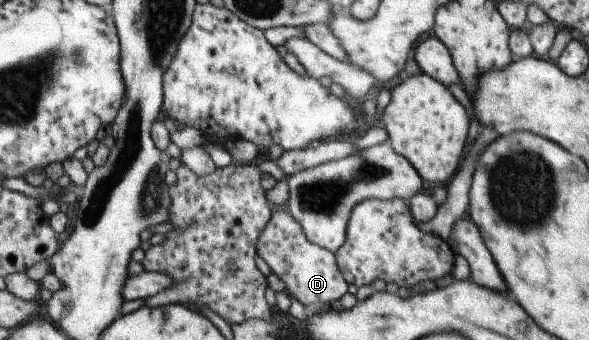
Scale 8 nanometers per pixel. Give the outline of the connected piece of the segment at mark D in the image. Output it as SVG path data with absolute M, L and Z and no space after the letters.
M287 211L271 213L255 243L255 254L267 263L270 273L285 285L285 291L293 299L305 307L307 314L337 304L341 295L347 291L347 284L337 267L334 253L309 243L299 223Z

